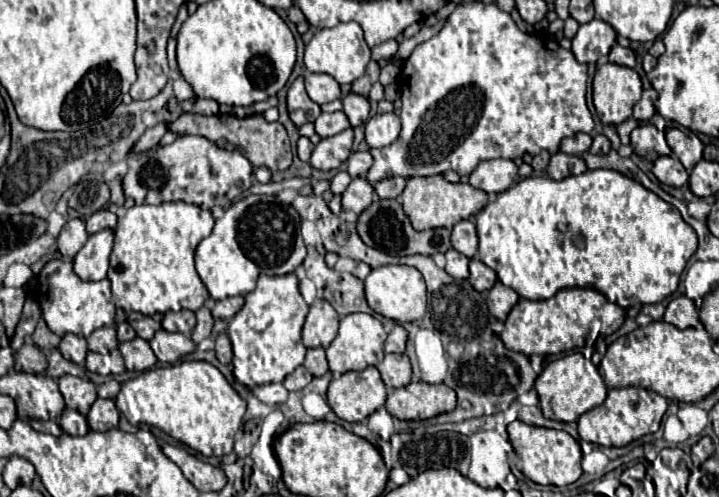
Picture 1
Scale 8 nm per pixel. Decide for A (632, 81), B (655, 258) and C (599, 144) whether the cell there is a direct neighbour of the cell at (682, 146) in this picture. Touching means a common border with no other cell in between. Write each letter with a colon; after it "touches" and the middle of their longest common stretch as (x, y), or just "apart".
A: apart
B: apart
C: apart

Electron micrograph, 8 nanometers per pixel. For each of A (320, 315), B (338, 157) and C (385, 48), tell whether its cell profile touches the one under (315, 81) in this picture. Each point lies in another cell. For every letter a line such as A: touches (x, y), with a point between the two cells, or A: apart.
A: apart
B: apart
C: apart

